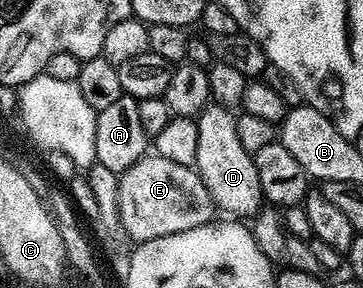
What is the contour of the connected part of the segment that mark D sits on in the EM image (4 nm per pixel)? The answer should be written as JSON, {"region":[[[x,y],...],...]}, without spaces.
{"region":[[[209,103],[197,117],[200,130],[194,168],[198,177],[208,186],[215,205],[227,212],[230,218],[254,218],[263,207],[260,178],[256,175],[253,155],[240,143],[240,130],[235,113],[221,104]]]}

